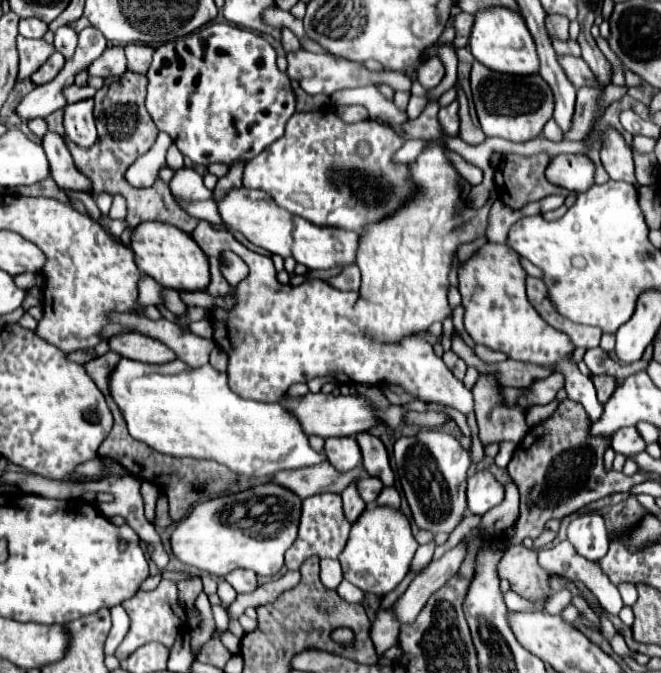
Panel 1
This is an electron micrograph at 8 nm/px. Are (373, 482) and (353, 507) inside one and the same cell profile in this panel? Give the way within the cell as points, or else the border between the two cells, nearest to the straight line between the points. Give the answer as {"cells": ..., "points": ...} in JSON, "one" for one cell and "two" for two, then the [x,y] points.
{"cells":"two","points":[[359,479],[360,494],[361,497],[364,498],[364,500],[366,501],[367,507]]}

